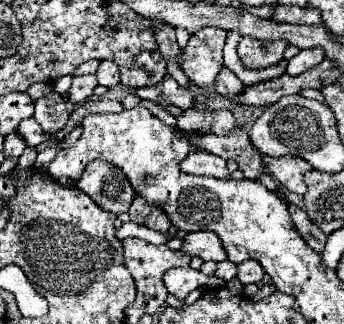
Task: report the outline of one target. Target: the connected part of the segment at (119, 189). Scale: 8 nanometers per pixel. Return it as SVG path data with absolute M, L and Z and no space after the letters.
M91 160L85 166L83 176L77 182L77 188L89 194L95 204L103 210L119 214L127 212L133 202L133 188L127 176L107 160Z

